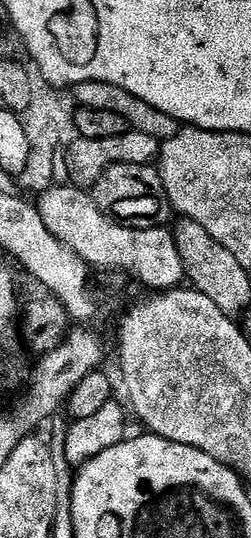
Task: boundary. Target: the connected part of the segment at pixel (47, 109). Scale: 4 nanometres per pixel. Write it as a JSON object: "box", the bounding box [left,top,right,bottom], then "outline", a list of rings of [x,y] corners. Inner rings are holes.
{"box":[17,69,76,194],"outline":[[[29,69],[30,81],[32,82],[32,102],[28,109],[20,115],[22,128],[26,131],[26,136],[32,141],[29,163],[26,168],[17,175],[17,187],[25,193],[34,194],[44,193],[51,189],[54,184],[54,155],[61,149],[60,142],[71,144],[76,141],[76,97],[73,93],[66,90],[59,90],[51,86],[40,70]]]}

